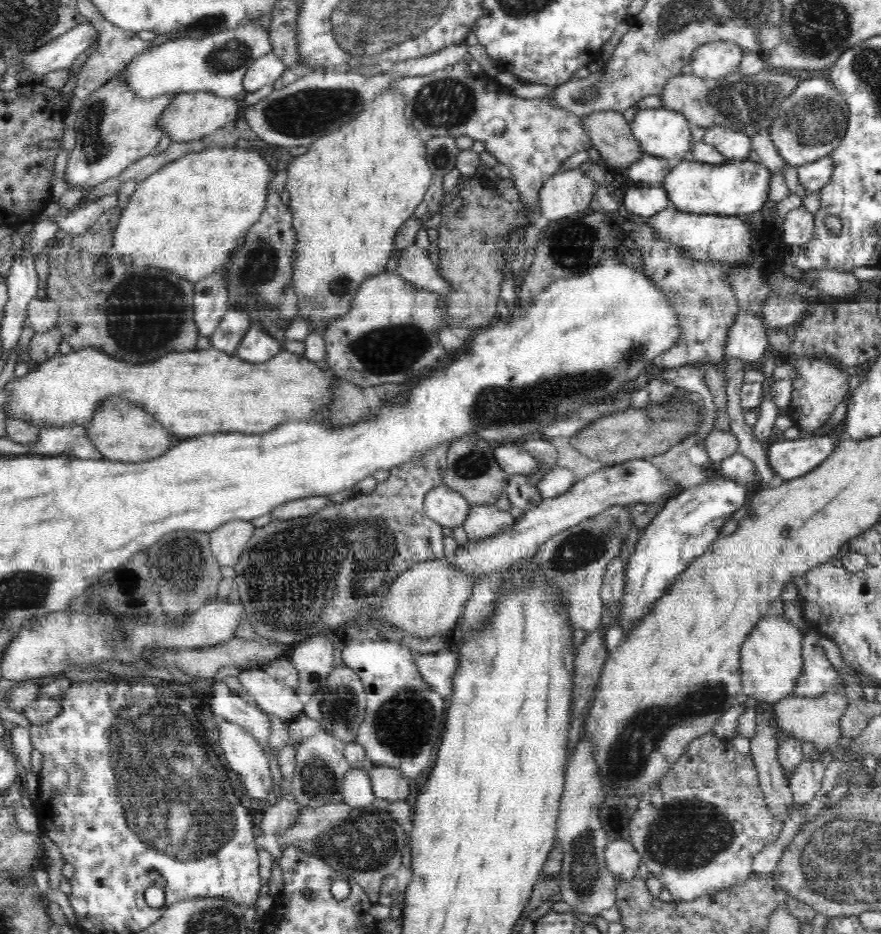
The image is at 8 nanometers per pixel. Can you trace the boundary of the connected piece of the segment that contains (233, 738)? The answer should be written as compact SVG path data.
M217 719L217 727L220 748L222 749L215 749L215 753L222 765L227 765L234 772L237 772L246 787L247 794L254 799L258 798L261 803L264 803L274 780L270 771L270 762L264 753L263 746L245 728L228 722L226 719Z

